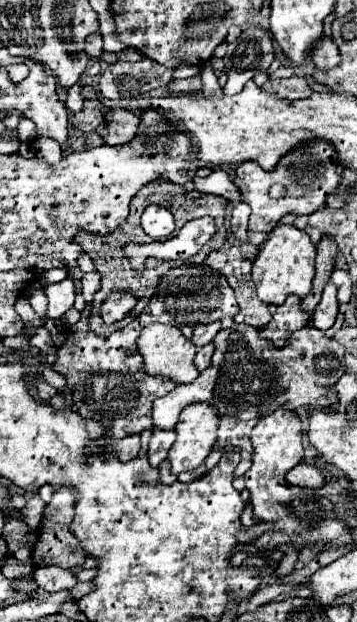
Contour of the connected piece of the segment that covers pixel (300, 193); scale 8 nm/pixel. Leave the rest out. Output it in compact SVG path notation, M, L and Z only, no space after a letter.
M324 140L312 142L308 146L304 144L302 148L298 146L298 150L284 156L280 160L280 166L276 166L276 170L272 172L262 170L254 162L246 162L236 168L234 176L234 184L238 186L242 196L240 200L252 208L248 230L266 234L288 212L298 216L316 212L324 204L324 200L338 190L338 182L340 182L340 164L336 162L336 152Z

